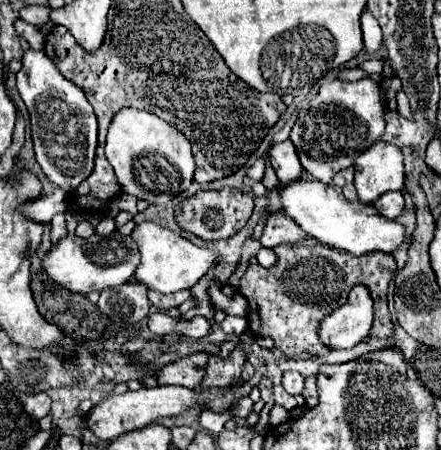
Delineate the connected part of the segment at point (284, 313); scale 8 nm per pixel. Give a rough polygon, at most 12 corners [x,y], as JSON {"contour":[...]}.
{"contour":[[310,237],[238,287],[248,325],[288,357],[328,355],[316,321],[358,283],[374,301],[364,341],[392,337],[392,255]]}

